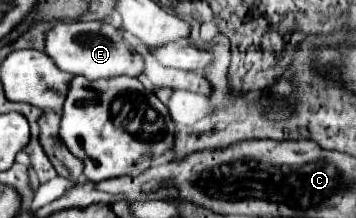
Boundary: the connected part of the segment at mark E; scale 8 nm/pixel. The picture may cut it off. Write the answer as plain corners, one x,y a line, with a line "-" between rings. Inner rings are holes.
60,22
46,34
46,54
56,66
70,74
82,74
90,80
114,78
120,74
140,76
144,70
144,58
136,48
108,22

